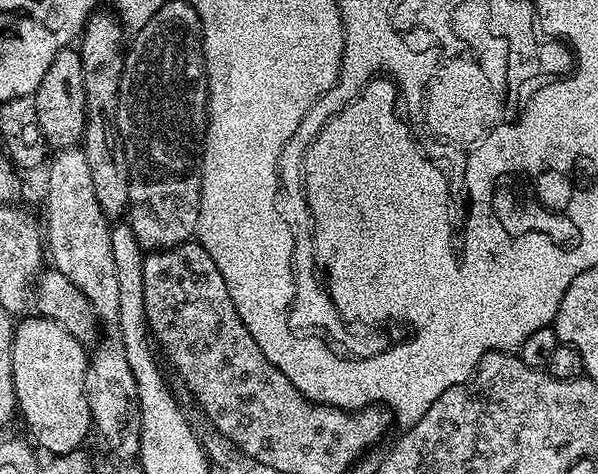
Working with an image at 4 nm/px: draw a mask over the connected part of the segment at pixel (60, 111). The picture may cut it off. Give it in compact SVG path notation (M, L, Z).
M69 47L56 53L33 97L38 127L47 146L54 149L75 148L85 129L85 73L79 50Z

